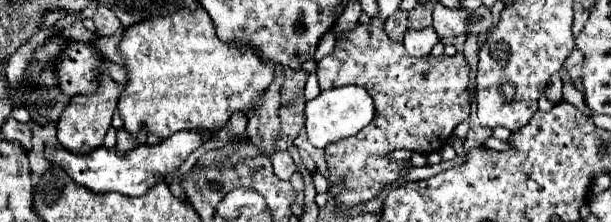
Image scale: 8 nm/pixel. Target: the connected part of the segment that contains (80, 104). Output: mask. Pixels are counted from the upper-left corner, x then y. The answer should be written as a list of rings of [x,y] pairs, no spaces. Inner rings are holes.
[[[103,76],[101,78],[101,86],[95,94],[89,96],[73,96],[69,106],[63,110],[59,122],[57,122],[57,140],[63,148],[67,148],[73,154],[89,154],[91,150],[99,148],[103,144],[103,138],[107,134],[107,130],[111,128],[111,118],[115,114],[117,108],[117,100],[119,100],[119,86],[109,78]]]

